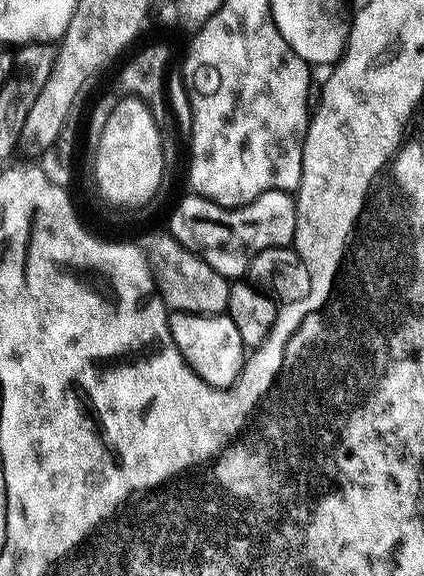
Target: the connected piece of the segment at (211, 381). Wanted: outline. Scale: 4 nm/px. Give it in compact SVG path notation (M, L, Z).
M172 312L168 325L182 358L207 384L215 388L228 388L236 383L244 369L246 349L227 314L203 316L197 312Z

